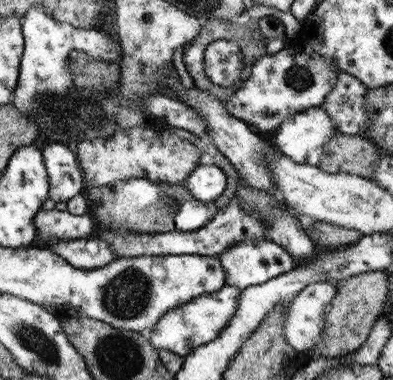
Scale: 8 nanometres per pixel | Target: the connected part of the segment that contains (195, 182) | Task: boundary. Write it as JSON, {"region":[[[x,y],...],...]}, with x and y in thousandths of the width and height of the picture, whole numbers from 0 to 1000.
{"region":[[[511,426],[468,484],[504,529],[545,532],[575,497],[575,458],[545,429]]]}

